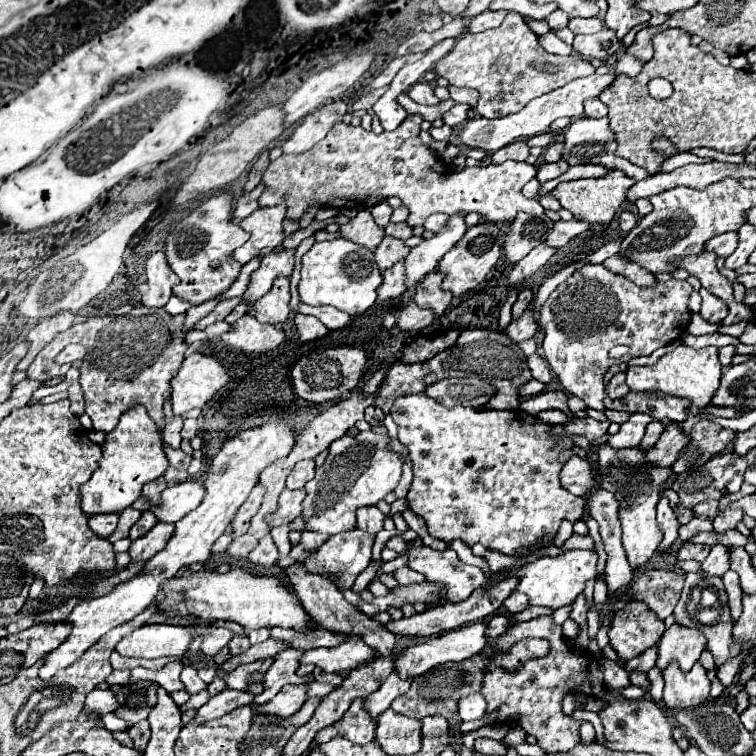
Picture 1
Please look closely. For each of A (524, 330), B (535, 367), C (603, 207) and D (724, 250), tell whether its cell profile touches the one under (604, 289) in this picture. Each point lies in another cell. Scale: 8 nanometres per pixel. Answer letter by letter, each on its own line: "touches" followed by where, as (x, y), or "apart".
A: touches (537, 319)
B: touches (547, 364)
C: apart
D: apart

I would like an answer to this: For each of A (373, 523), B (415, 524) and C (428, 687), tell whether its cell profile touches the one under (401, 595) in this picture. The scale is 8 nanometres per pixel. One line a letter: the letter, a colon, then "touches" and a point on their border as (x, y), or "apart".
A: apart
B: apart
C: apart

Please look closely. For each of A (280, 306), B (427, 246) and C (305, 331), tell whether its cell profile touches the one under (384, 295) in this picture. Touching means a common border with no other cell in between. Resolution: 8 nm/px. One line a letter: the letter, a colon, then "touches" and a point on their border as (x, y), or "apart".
A: apart
B: touches (404, 274)
C: apart

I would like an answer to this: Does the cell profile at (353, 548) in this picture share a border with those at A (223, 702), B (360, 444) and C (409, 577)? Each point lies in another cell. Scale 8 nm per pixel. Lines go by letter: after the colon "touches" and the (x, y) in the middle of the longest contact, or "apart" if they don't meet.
A: apart
B: touches (343, 531)
C: apart

